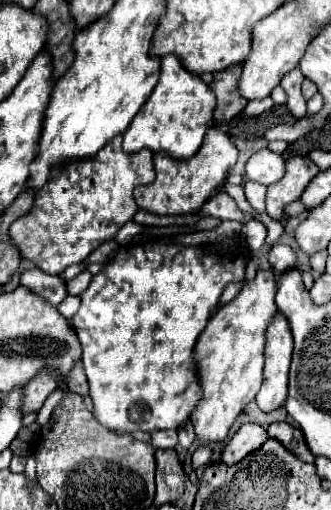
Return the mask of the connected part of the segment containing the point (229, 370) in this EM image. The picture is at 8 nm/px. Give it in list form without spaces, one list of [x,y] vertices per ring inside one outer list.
[[[257,272],[257,278],[243,286],[239,296],[225,304],[215,318],[209,320],[207,328],[197,340],[193,358],[197,362],[197,378],[203,390],[203,398],[191,412],[191,424],[199,442],[225,442],[229,428],[247,406],[263,382],[263,348],[265,328],[271,316],[277,312],[275,306],[275,274]]]

